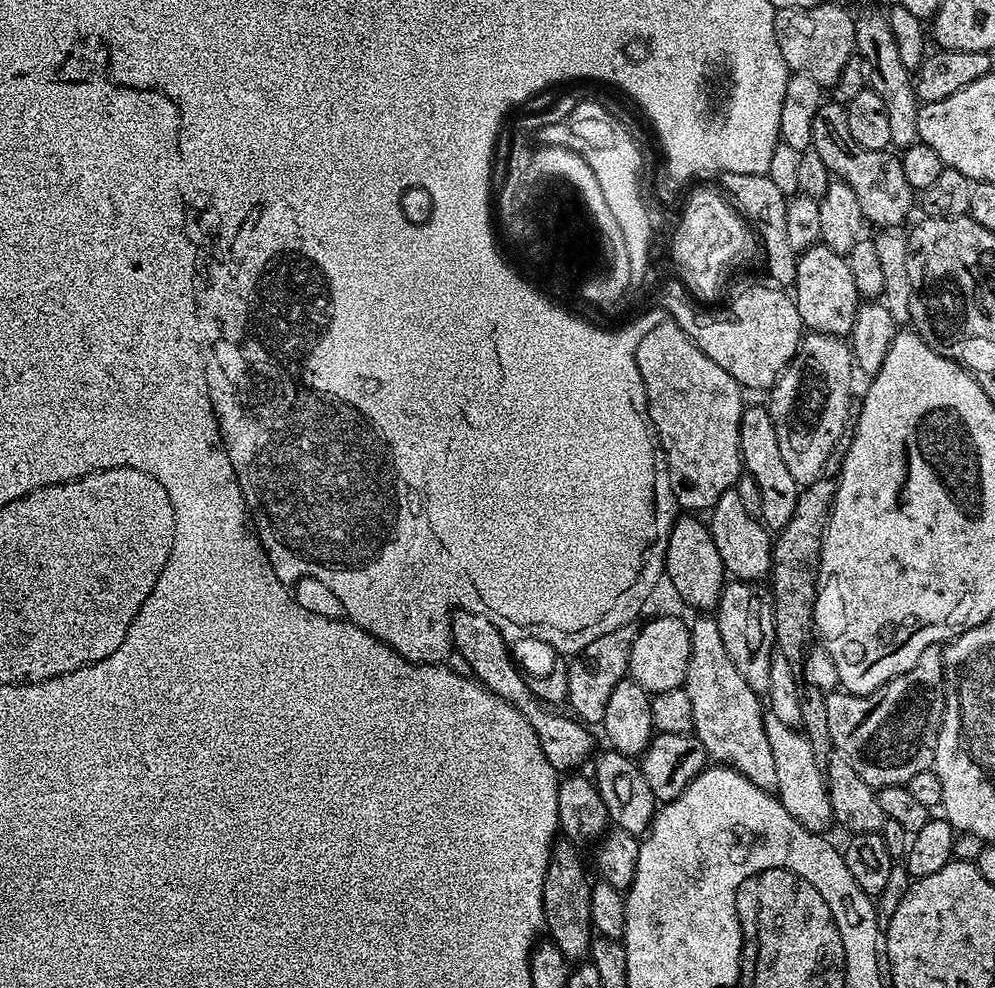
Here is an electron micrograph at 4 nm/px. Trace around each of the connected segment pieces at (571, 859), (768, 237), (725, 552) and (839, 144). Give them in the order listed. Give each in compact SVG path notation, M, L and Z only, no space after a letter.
M567 838L553 841L549 849L546 878L543 880L543 916L551 943L558 946L570 962L581 961L594 939L591 920L591 881L582 866L575 843Z
M725 173L723 189L729 193L737 209L743 214L747 223L753 228L758 240L762 243L764 267L775 285L782 288L791 287L797 276L797 257L789 243L786 225L787 195L778 189L771 178L762 175Z
M733 490L722 494L716 505L710 509L712 520L707 521L708 531L712 534L714 546L718 546L718 554L724 563L725 573L732 580L747 580L760 582L772 570L773 537L769 529L755 515L748 513L744 500L739 496L739 491Z
M821 103L818 114L814 114L814 126L812 127L812 148L822 158L833 177L839 178L854 190L854 198L858 198L858 206L862 206L862 214L869 225L877 224L880 230L896 230L898 226L912 212L912 196L914 190L910 182L906 182L906 174L900 165L900 156L885 150L866 150L866 146L858 146L854 138L850 138L850 126L846 122L847 107L841 104Z

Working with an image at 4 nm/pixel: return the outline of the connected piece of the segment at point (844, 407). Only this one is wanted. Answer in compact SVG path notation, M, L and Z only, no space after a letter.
M809 331L803 337L796 356L772 385L772 401L767 401L766 407L774 422L774 434L778 434L778 450L786 462L786 470L790 470L796 484L812 484L825 475L826 458L830 458L842 430L849 423L848 395L852 392L852 372L854 373L852 350L841 337Z

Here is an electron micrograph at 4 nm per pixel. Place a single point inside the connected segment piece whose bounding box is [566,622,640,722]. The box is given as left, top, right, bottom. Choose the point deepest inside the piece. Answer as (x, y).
(594, 672)

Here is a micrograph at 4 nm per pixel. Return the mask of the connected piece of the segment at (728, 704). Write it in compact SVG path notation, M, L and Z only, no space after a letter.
M715 615L697 616L700 617L690 624L692 653L684 679L684 687L690 694L690 706L694 706L692 732L702 742L702 746L706 746L713 761L741 772L764 792L775 793L778 773L774 771L774 750L770 750L770 738L766 738L766 712L761 697L750 690L750 686L746 686L746 678L742 678L734 662L730 662L730 654L726 654Z

